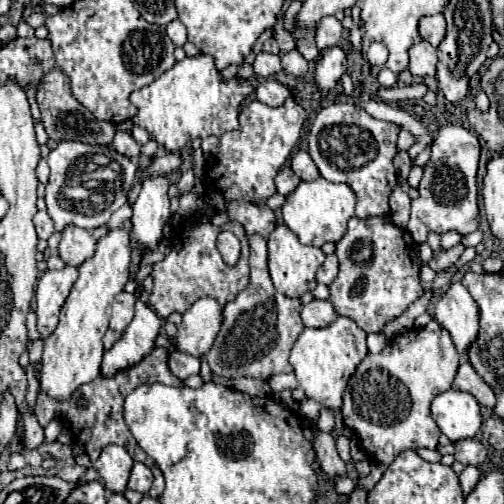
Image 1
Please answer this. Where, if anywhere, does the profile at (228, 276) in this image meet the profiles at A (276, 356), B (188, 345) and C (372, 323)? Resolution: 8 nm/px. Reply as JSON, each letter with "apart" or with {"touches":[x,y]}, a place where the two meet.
{"A":{"touches":[249,273]},"B":{"touches":[204,297]},"C":"apart"}

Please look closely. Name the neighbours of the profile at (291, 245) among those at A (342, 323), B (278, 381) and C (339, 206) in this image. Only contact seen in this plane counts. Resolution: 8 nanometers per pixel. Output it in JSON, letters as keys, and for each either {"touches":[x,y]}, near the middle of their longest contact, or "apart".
{"A":"apart","B":"apart","C":{"touches":[297,236]}}

